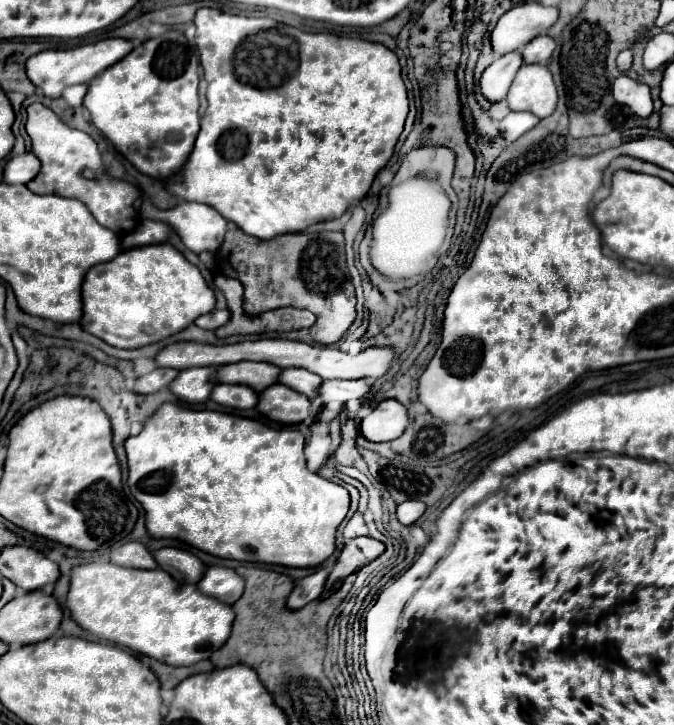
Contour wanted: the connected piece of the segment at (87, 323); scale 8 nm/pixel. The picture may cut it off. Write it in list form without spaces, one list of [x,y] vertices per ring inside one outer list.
[[[151,244],[151,246],[131,248],[119,252],[113,260],[105,264],[89,268],[83,278],[81,296],[83,296],[83,316],[79,324],[83,326],[85,332],[101,338],[103,342],[115,348],[141,348],[147,344],[161,342],[181,332],[183,328],[193,324],[195,318],[215,308],[213,290],[205,284],[199,268],[187,262],[187,258],[171,244]]]

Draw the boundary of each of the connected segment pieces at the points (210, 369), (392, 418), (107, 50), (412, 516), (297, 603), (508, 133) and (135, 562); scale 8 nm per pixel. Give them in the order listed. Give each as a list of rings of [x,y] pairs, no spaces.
[[[203,366],[203,368],[187,368],[181,370],[179,376],[169,384],[169,390],[187,404],[199,404],[209,400],[213,386],[219,384],[215,380],[217,366]]]
[[[383,400],[361,422],[361,434],[371,442],[389,442],[407,428],[407,408],[397,400]]]
[[[109,38],[109,40],[95,42],[95,44],[75,46],[69,50],[45,50],[45,52],[39,52],[37,56],[31,56],[31,60],[27,60],[27,76],[37,86],[37,90],[41,90],[43,96],[59,98],[67,86],[89,84],[97,74],[101,74],[111,64],[115,64],[123,56],[127,56],[131,52],[131,48],[133,46],[129,40]]]
[[[407,500],[407,502],[397,506],[397,520],[401,524],[415,524],[421,518],[423,512],[425,512],[425,504],[423,502]]]
[[[321,568],[321,570],[317,570],[315,574],[305,576],[305,578],[293,588],[293,592],[291,592],[289,600],[287,600],[287,606],[289,606],[291,610],[299,610],[299,608],[303,608],[305,604],[309,604],[311,600],[319,598],[321,592],[323,592],[323,586],[325,586],[327,576],[329,576],[329,568]]]
[[[509,112],[501,122],[499,122],[499,134],[501,138],[505,138],[507,142],[517,140],[519,136],[523,136],[523,132],[531,130],[535,124],[539,122],[537,116],[529,114],[529,112]]]
[[[123,542],[111,548],[109,558],[113,564],[127,566],[127,568],[143,568],[153,570],[157,568],[153,554],[141,542]]]

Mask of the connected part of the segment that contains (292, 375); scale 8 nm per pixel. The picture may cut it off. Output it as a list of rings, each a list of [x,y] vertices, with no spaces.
[[[285,368],[279,374],[279,382],[293,388],[295,392],[301,392],[307,398],[315,400],[319,396],[319,386],[323,384],[323,378],[311,374],[303,368]]]

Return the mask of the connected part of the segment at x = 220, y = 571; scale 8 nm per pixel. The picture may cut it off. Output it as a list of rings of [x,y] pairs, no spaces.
[[[209,566],[203,574],[203,580],[199,580],[199,590],[207,596],[213,596],[217,600],[223,600],[227,604],[233,604],[243,594],[243,578],[223,566]]]

